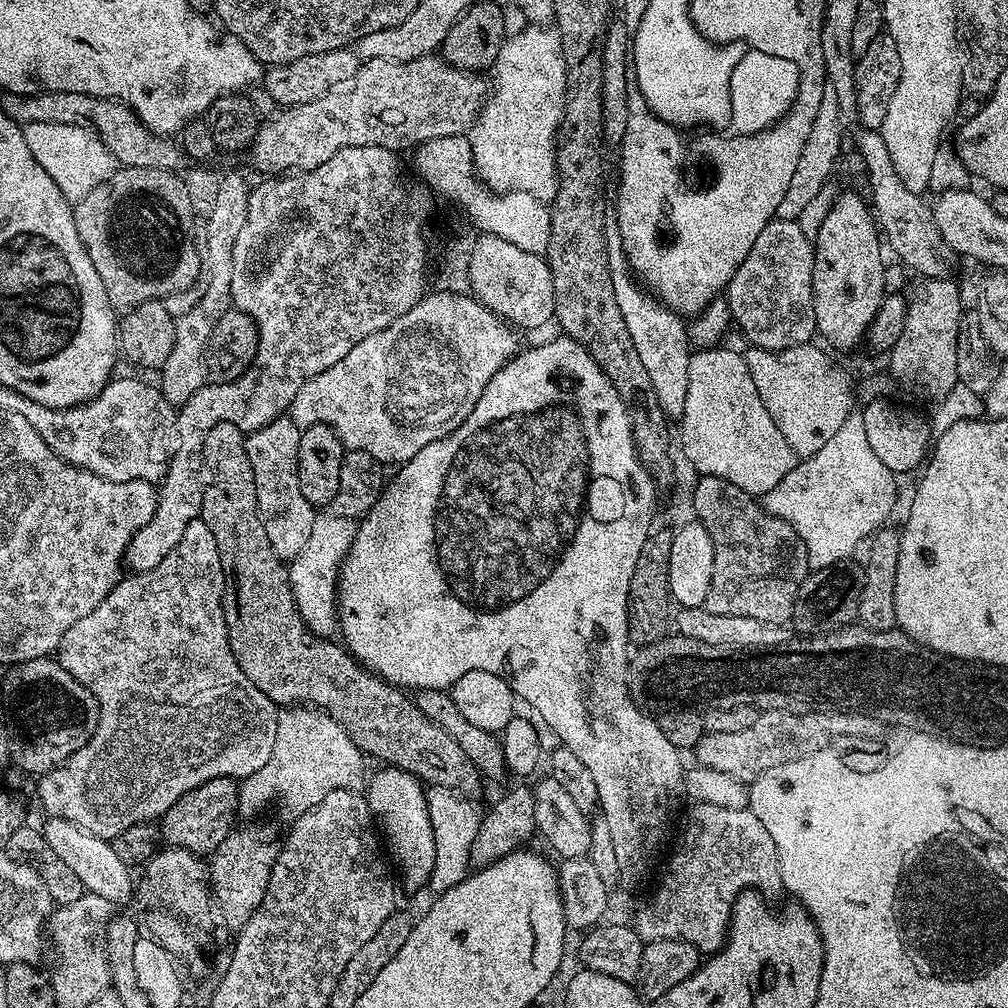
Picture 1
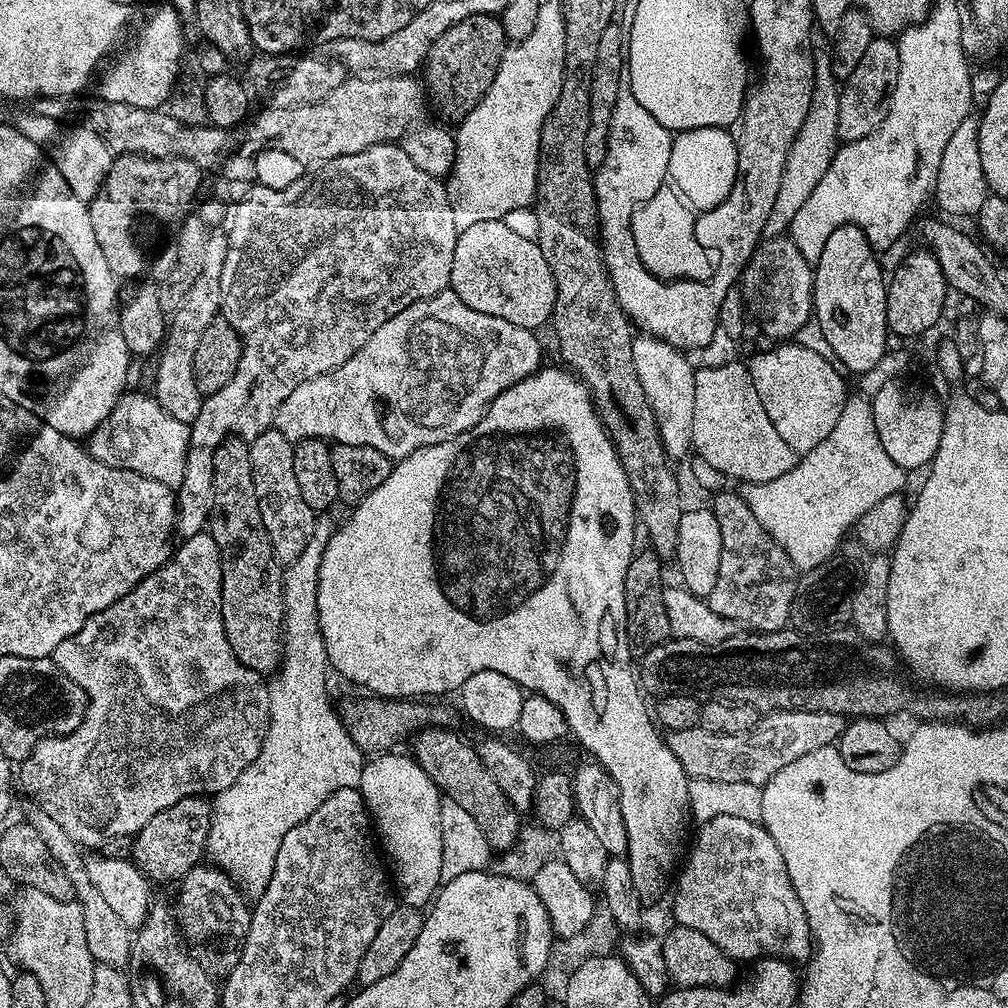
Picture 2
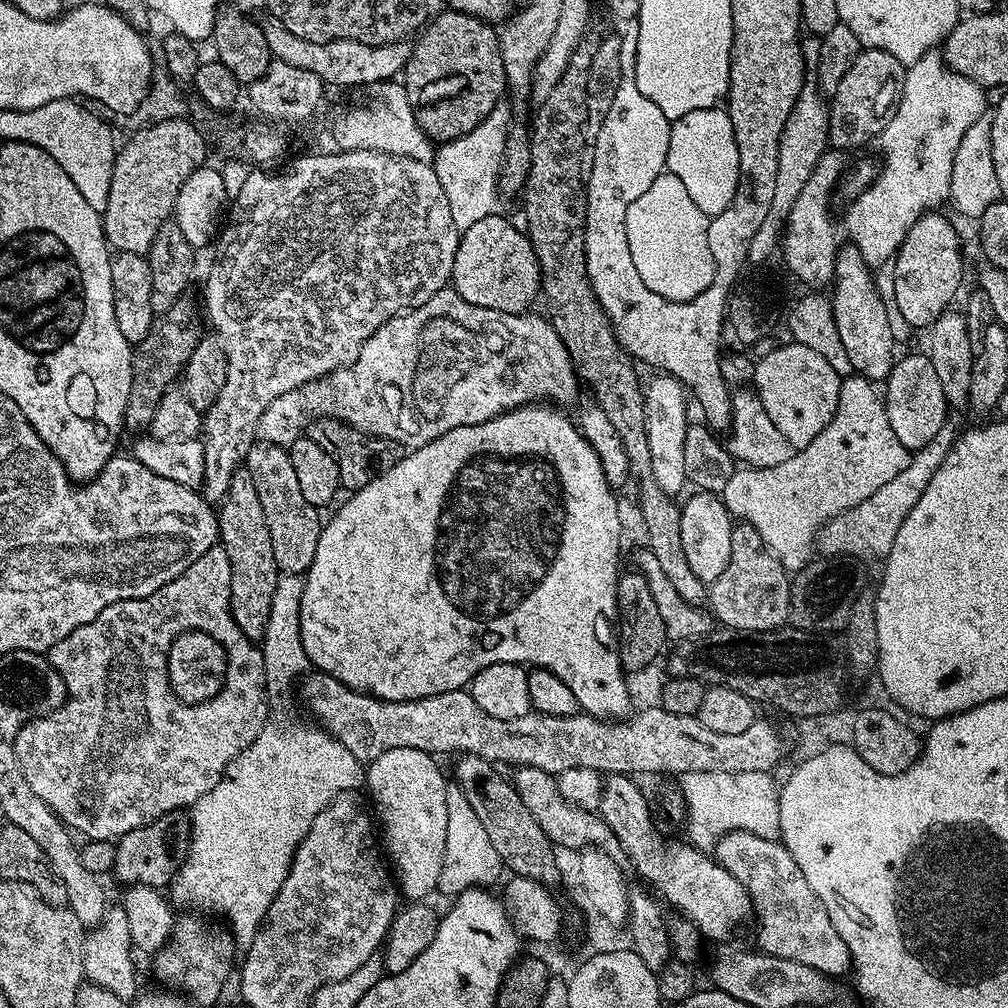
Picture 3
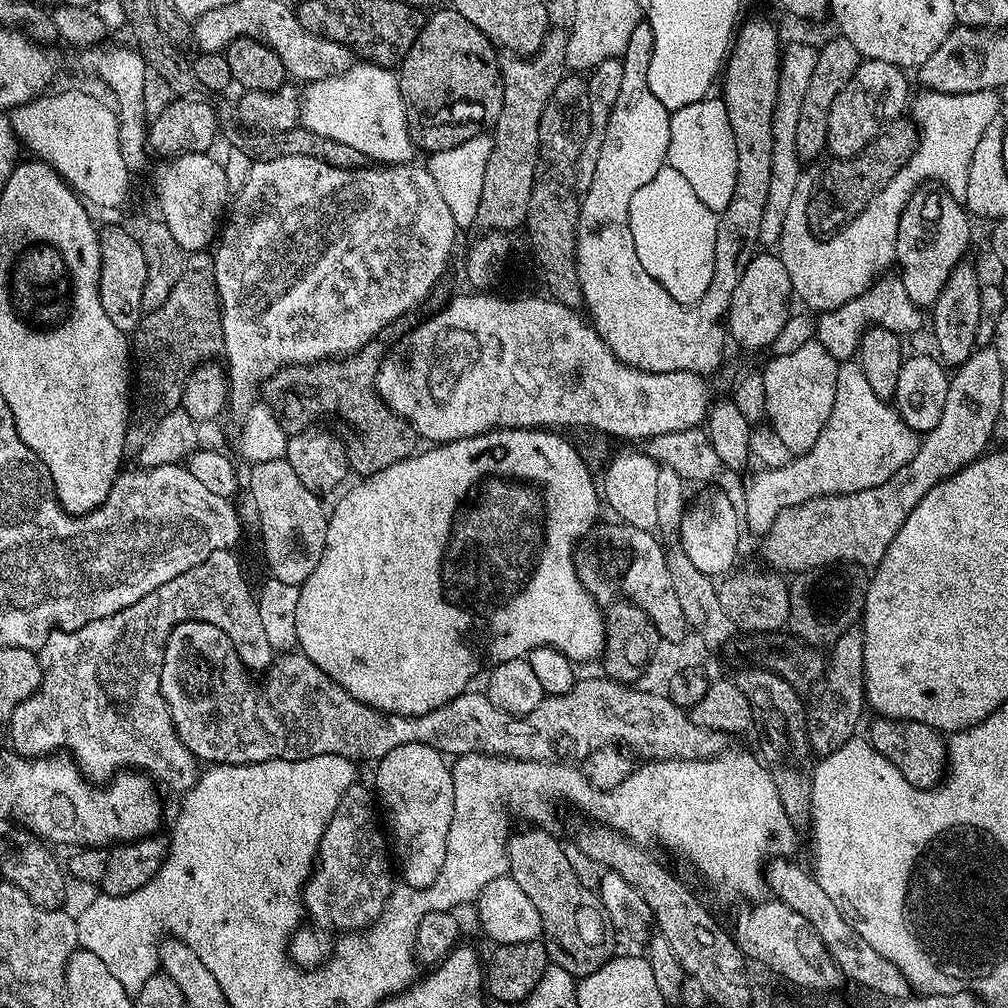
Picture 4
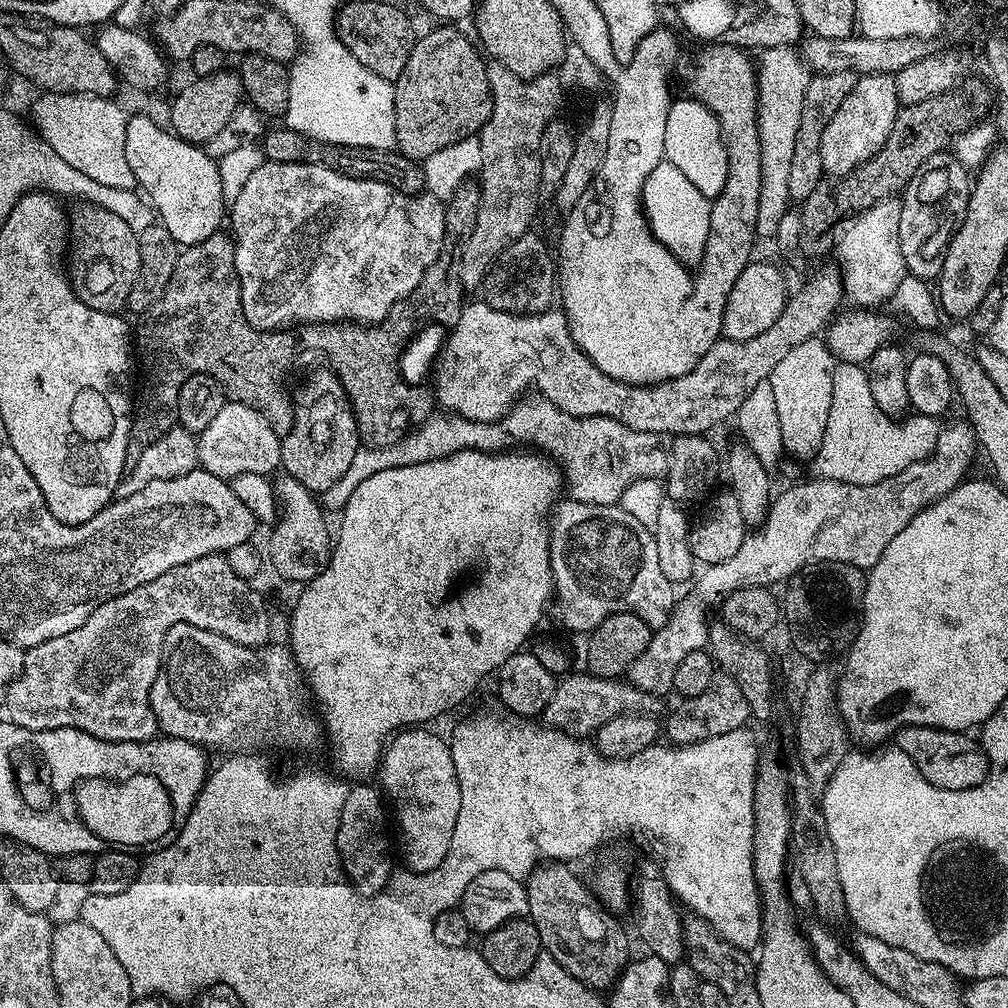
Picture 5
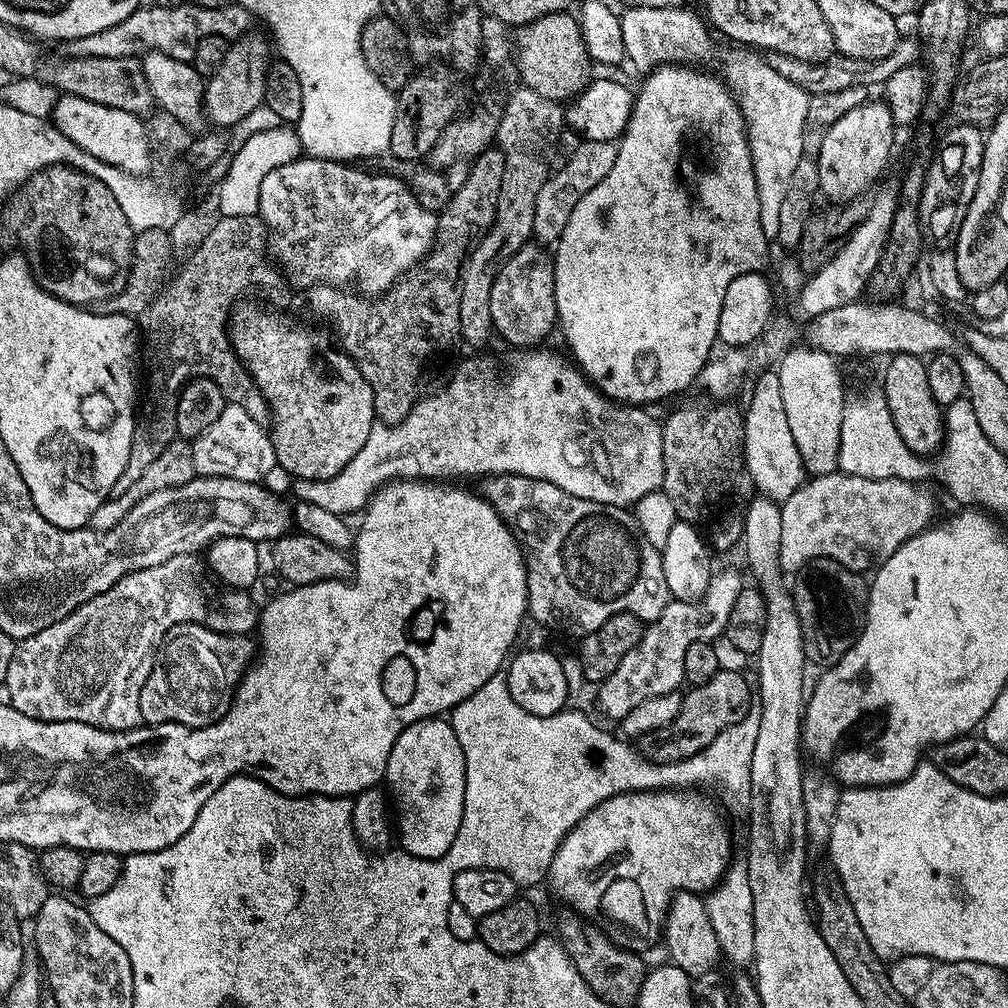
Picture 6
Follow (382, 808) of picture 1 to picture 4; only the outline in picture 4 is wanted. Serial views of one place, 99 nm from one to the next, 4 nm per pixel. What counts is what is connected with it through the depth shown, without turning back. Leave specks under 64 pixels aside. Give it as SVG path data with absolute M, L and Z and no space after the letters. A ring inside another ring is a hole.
M411 744L397 746L395 750L390 750L390 754L386 754L379 760L375 768L374 792L383 811L384 808L388 811L388 820L392 823L391 839L394 841L394 860L398 865L399 879L401 876L404 879L401 881L409 888L429 888L434 878L442 874L442 862L446 862L450 826L458 816L458 801L454 798L454 778L449 761L444 753L430 746Z

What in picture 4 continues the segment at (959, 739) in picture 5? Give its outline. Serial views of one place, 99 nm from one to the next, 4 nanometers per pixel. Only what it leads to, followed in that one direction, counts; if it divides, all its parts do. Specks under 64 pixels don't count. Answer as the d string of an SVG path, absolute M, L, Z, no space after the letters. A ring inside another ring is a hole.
M876 716L868 728L867 743L882 758L886 758L900 771L909 784L925 790L935 788L945 779L948 770L948 746L945 737L929 724L913 720L895 720L889 716Z

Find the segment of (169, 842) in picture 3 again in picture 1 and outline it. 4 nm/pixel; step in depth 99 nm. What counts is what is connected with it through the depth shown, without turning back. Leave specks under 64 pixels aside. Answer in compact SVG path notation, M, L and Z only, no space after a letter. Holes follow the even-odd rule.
M230 776L210 778L210 782L202 782L202 786L194 786L194 790L182 794L182 798L178 798L178 802L174 802L174 806L170 806L170 810L166 810L160 817L158 831L161 841L167 847L190 850L195 856L201 858L211 857L212 852L218 850L218 846L222 846L222 842L226 842L228 835L237 827L239 810L240 784Z

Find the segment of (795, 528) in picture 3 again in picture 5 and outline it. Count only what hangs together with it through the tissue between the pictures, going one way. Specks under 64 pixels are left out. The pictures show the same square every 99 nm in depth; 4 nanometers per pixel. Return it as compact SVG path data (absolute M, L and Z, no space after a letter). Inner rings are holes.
M837 363L826 434L822 434L822 446L810 464L819 479L866 486L896 476L906 466L932 455L942 427L937 417L912 414L901 422L882 414L869 394L870 378L861 365Z

